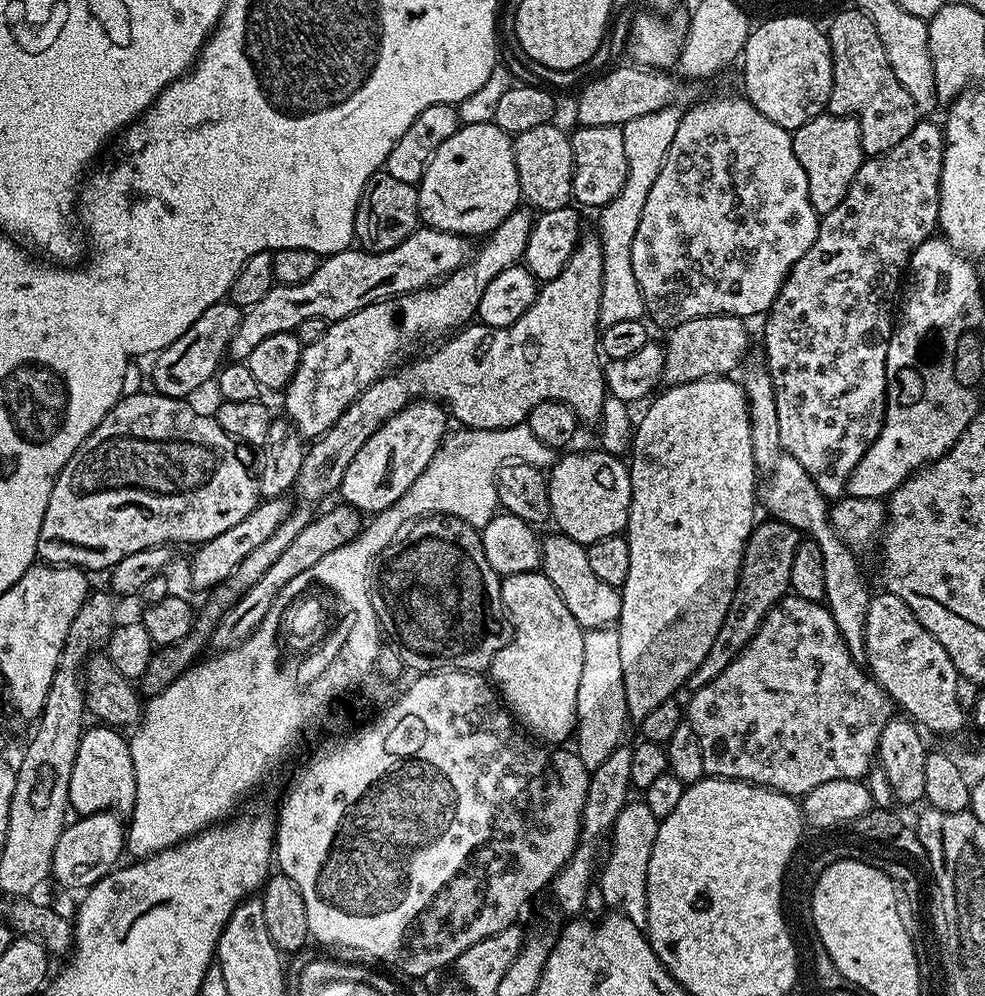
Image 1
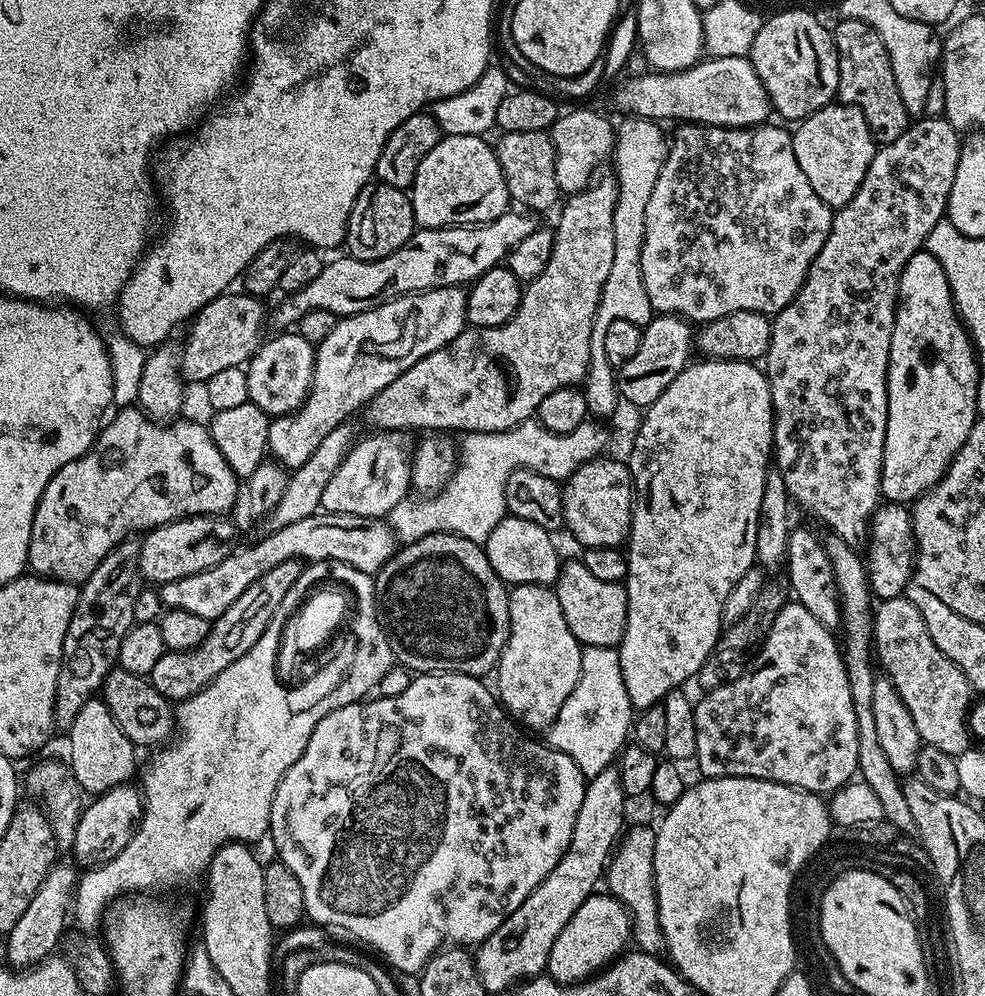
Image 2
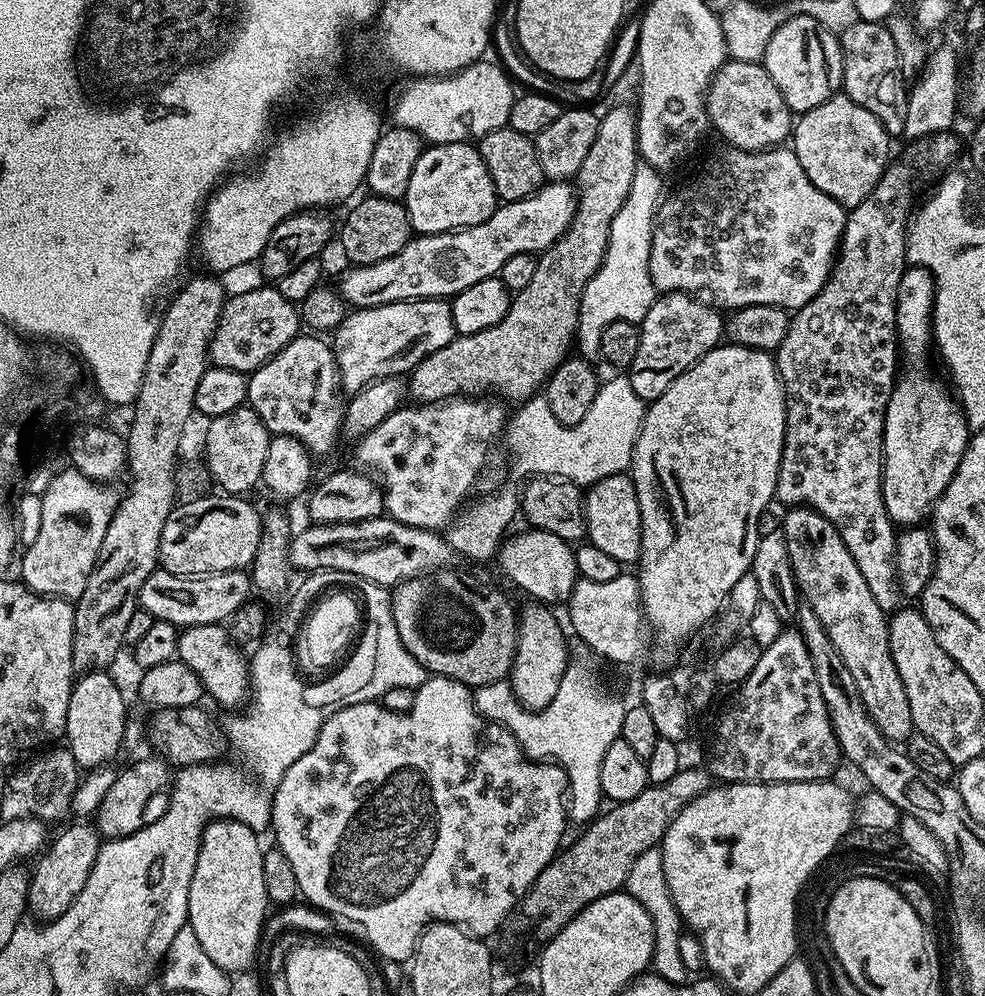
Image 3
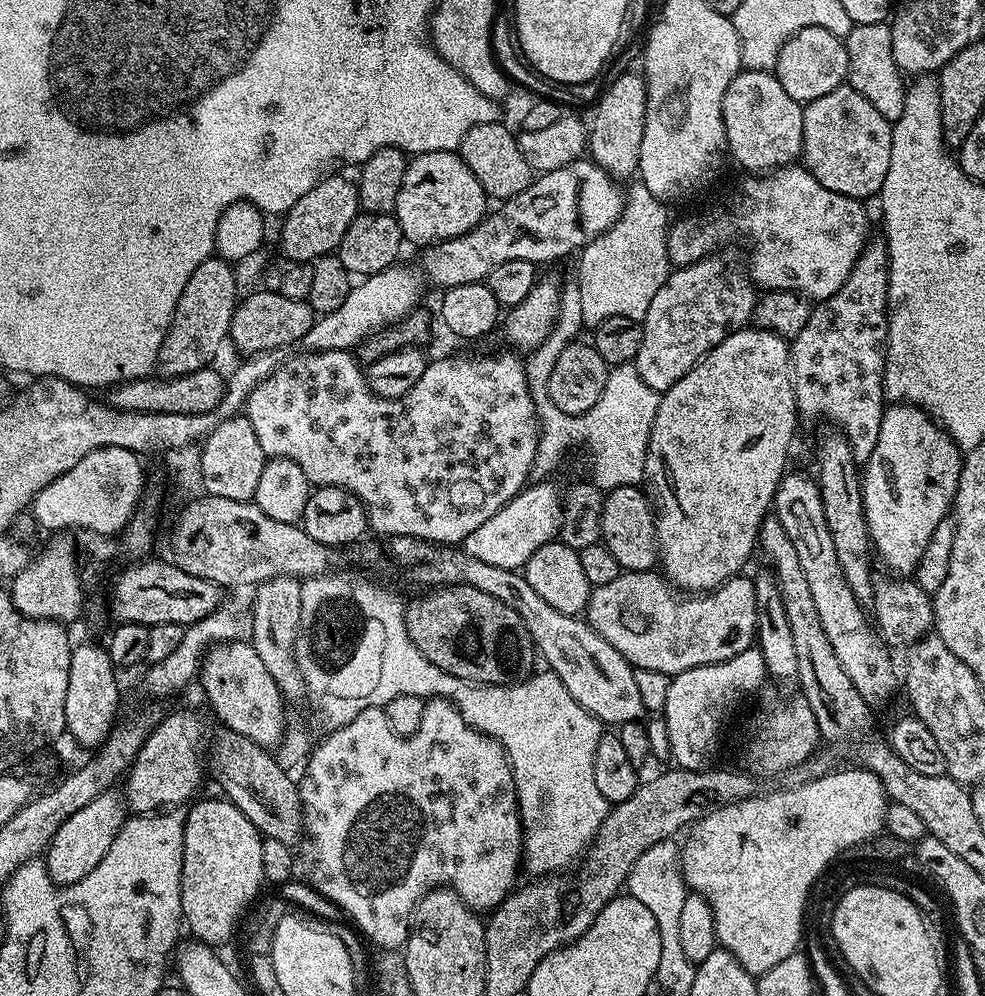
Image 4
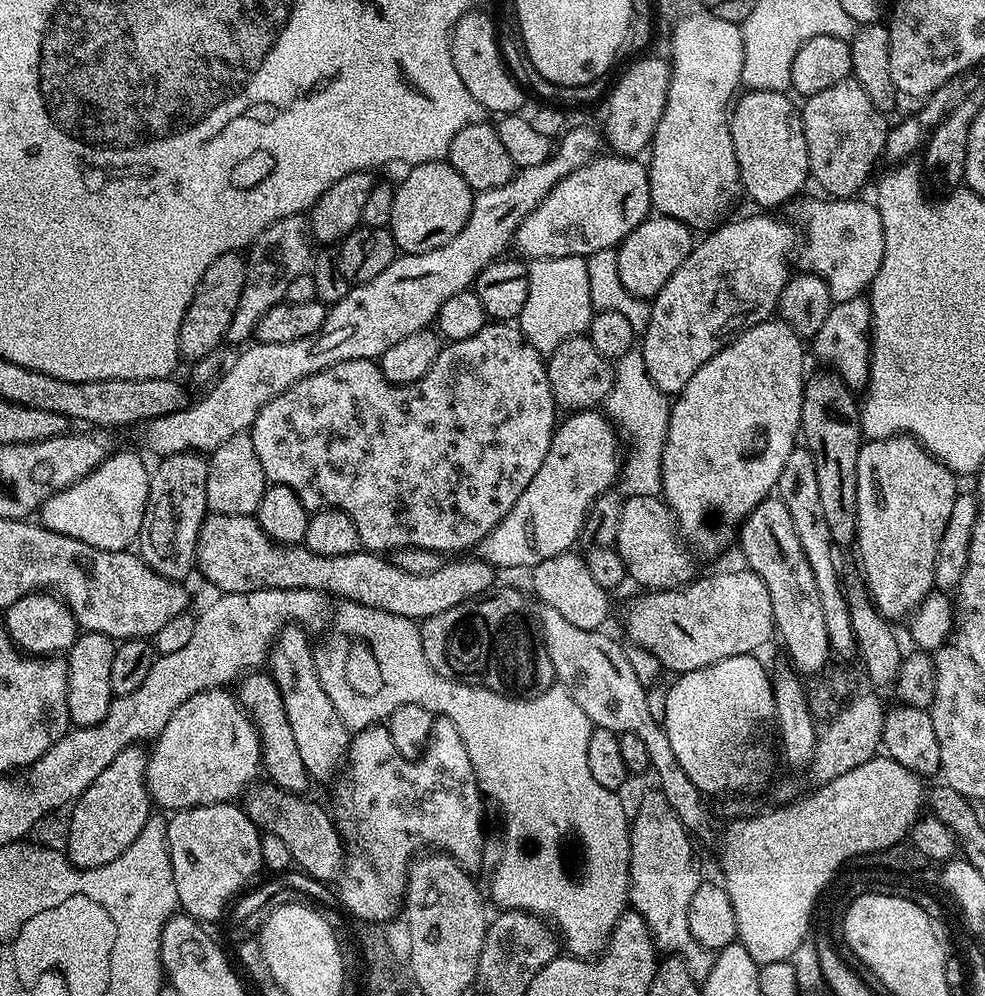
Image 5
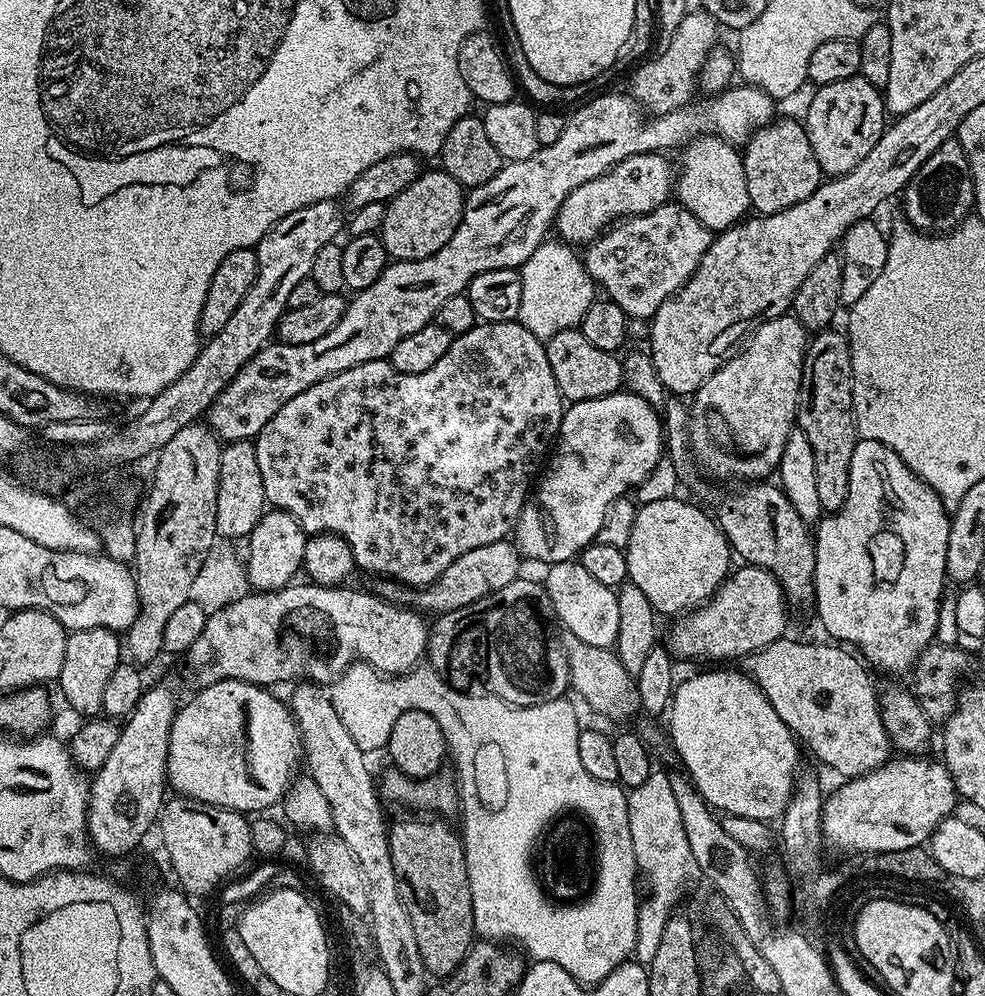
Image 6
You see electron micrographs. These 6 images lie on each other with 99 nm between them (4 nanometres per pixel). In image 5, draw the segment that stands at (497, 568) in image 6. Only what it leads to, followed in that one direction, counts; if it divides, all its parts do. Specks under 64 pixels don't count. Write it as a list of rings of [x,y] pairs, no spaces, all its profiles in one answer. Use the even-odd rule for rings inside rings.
[[[217,512],[204,517],[196,543],[196,568],[214,586],[220,588],[221,593],[249,592],[263,588],[305,588],[323,592],[332,598],[340,596],[336,598],[341,601],[353,600],[355,604],[370,606],[374,610],[417,622],[429,620],[434,614],[442,614],[442,610],[450,610],[468,600],[475,600],[493,587],[496,572],[487,561],[479,558],[460,559],[464,558],[449,559],[438,570],[430,570],[430,574],[410,574],[410,570],[402,570],[391,559],[367,550],[327,556],[310,551],[303,543],[278,544],[264,533],[255,515],[238,516]]]

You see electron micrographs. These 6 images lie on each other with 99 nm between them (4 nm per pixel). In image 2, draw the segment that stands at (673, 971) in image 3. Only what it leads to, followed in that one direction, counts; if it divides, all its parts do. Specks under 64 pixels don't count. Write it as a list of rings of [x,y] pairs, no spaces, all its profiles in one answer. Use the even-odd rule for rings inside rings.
[[[640,824],[637,828],[629,827],[623,833],[622,839],[616,844],[607,863],[607,891],[622,906],[632,918],[632,940],[635,947],[651,956],[660,956],[665,951],[662,926],[658,922],[658,898],[654,886],[654,842],[656,828]]]

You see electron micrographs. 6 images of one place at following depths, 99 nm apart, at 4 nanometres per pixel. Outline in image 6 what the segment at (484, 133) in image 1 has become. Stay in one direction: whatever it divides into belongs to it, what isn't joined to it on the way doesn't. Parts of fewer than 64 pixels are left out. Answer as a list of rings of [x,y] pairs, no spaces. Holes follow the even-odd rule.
[[[443,170],[421,171],[420,177],[406,186],[402,194],[389,200],[384,209],[384,221],[378,235],[389,257],[393,261],[417,260],[442,250],[464,217],[465,195],[465,189],[460,183]]]

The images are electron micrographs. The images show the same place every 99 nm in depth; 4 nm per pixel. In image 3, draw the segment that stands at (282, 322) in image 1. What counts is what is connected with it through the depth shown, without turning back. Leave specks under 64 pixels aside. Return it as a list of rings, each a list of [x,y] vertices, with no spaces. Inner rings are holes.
[[[548,182],[536,193],[521,200],[510,200],[501,203],[478,226],[458,228],[454,232],[439,232],[433,236],[413,235],[412,239],[390,258],[382,258],[382,262],[358,264],[345,267],[340,276],[338,291],[344,303],[357,308],[373,308],[383,304],[393,304],[399,300],[430,300],[433,298],[451,298],[466,290],[466,286],[474,286],[474,282],[482,282],[482,278],[497,275],[506,266],[514,254],[539,254],[544,252],[557,238],[567,230],[576,213],[576,197],[573,185],[568,182]]]

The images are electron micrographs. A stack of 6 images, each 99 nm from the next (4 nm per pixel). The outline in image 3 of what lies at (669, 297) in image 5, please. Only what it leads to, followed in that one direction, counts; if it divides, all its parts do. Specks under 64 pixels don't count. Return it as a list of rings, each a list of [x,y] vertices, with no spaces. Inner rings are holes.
[[[666,292],[657,295],[650,306],[646,318],[641,320],[638,354],[634,354],[634,362],[626,370],[630,386],[634,386],[634,394],[646,402],[660,397],[694,362],[698,362],[721,343],[724,336],[725,317],[719,307],[697,298],[687,292]]]

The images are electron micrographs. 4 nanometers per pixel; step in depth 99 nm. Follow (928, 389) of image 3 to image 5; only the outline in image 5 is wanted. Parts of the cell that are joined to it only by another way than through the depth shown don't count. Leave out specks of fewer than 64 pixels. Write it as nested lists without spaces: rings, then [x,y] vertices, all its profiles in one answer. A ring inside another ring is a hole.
[[[907,434],[899,436],[891,436],[885,440],[868,440],[861,443],[860,453],[858,454],[858,482],[856,489],[858,490],[858,522],[856,523],[856,539],[854,541],[854,549],[860,555],[860,564],[864,567],[865,576],[862,577],[863,583],[866,585],[869,596],[876,604],[877,610],[889,622],[895,620],[903,621],[905,617],[916,611],[920,607],[921,602],[930,595],[934,588],[934,562],[938,554],[938,546],[942,542],[942,534],[946,530],[946,522],[950,522],[950,510],[954,510],[954,502],[958,495],[958,487],[956,488],[957,473],[952,472],[944,465],[943,460],[936,459],[931,456],[917,440],[912,439]]]

